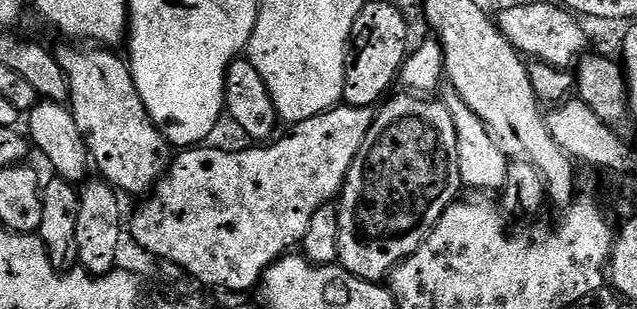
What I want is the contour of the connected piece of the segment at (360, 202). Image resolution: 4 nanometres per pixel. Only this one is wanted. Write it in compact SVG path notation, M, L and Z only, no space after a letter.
M402 95L384 99L375 112L375 121L369 126L369 134L365 134L365 142L361 142L361 150L357 150L355 161L349 166L349 174L337 200L338 263L349 274L372 282L386 281L401 261L413 255L441 214L445 214L450 204L456 203L459 188L464 187L457 158L457 132L453 130L453 118L447 107L435 98Z

